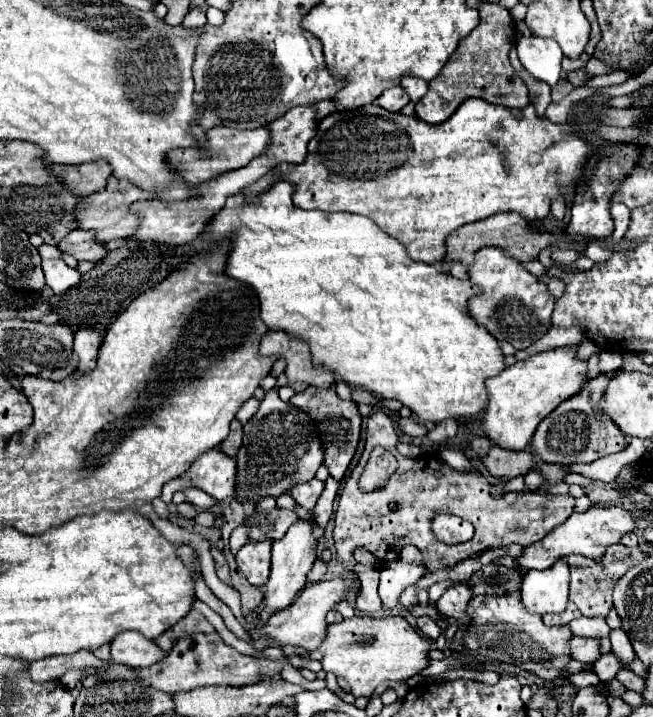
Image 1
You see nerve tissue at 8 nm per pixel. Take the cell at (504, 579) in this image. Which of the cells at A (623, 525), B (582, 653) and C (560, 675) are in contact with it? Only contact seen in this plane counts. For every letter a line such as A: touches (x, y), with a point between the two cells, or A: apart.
A: touches (519, 569)
B: apart
C: touches (496, 594)

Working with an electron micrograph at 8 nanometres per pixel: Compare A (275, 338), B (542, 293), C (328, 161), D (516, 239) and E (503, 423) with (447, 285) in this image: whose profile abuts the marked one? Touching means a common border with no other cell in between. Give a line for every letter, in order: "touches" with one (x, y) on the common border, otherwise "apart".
A: touches (310, 351)
B: touches (473, 317)
C: touches (359, 214)
D: touches (443, 271)
E: touches (487, 390)

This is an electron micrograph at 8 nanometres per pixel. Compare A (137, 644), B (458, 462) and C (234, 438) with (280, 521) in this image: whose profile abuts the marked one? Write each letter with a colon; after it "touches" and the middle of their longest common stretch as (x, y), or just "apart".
A: apart
B: apart
C: apart

